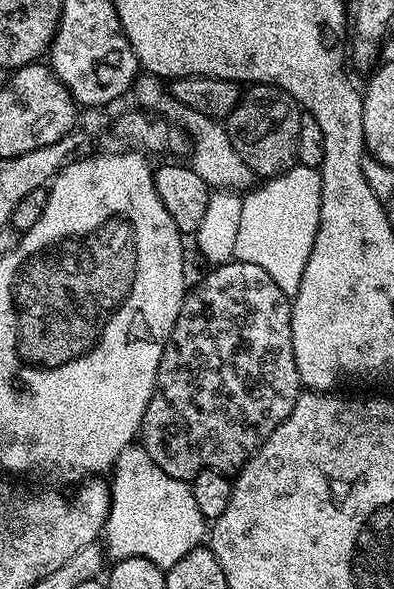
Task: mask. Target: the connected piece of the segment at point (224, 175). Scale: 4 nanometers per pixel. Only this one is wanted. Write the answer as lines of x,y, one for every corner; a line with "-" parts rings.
142,75
135,80
132,86
132,98
139,110
150,115
157,115
175,125
186,134
188,138
188,164
190,168
204,179
204,183
214,191
246,191
255,184
256,175
236,155
234,148
230,146
230,140
226,134
225,124
221,120
200,115
200,111
192,111
184,107
169,93
167,86
159,78
153,75

